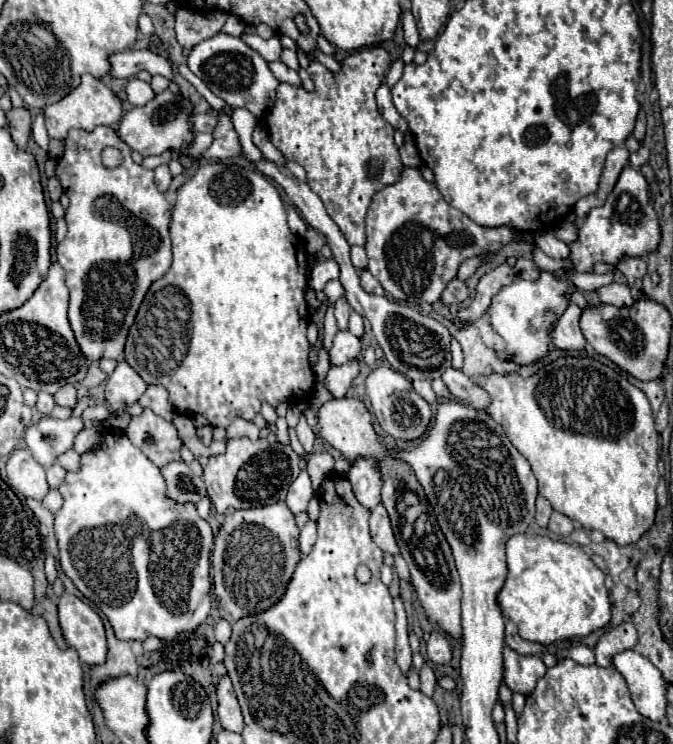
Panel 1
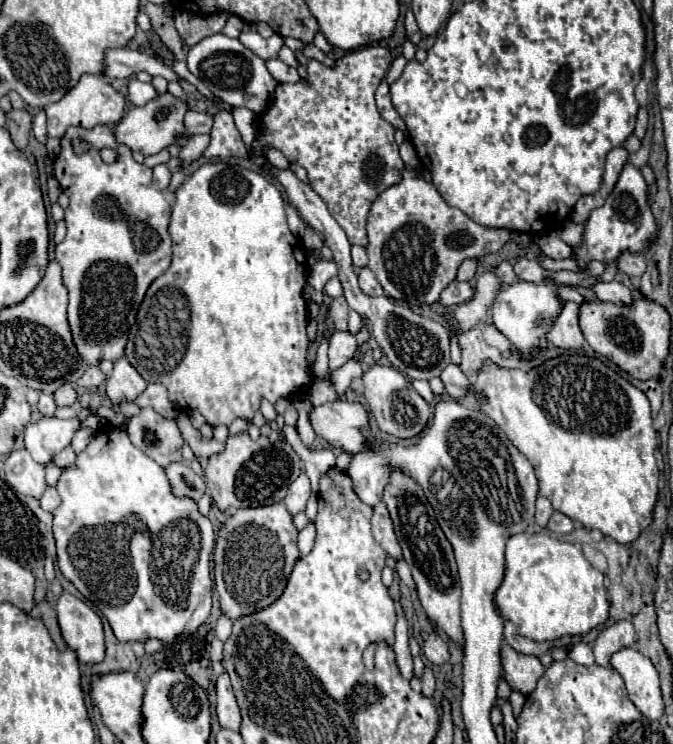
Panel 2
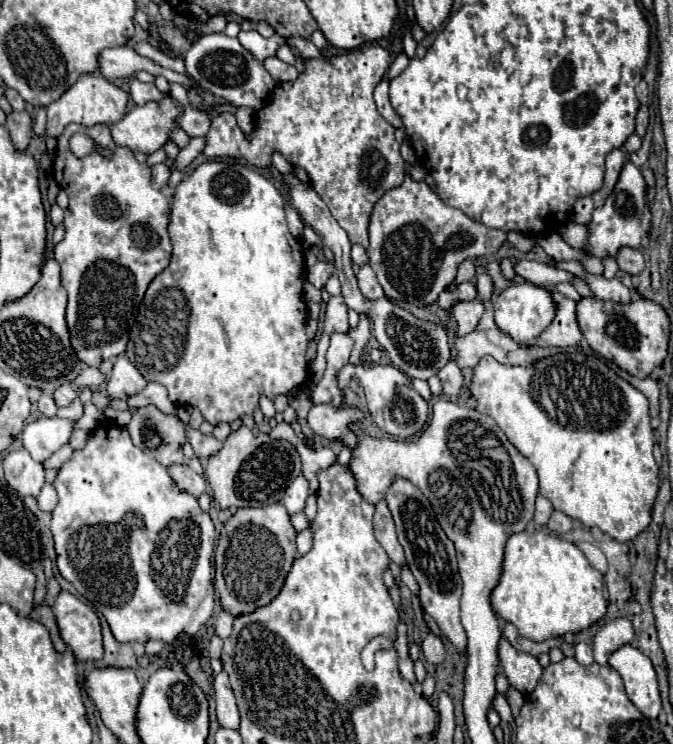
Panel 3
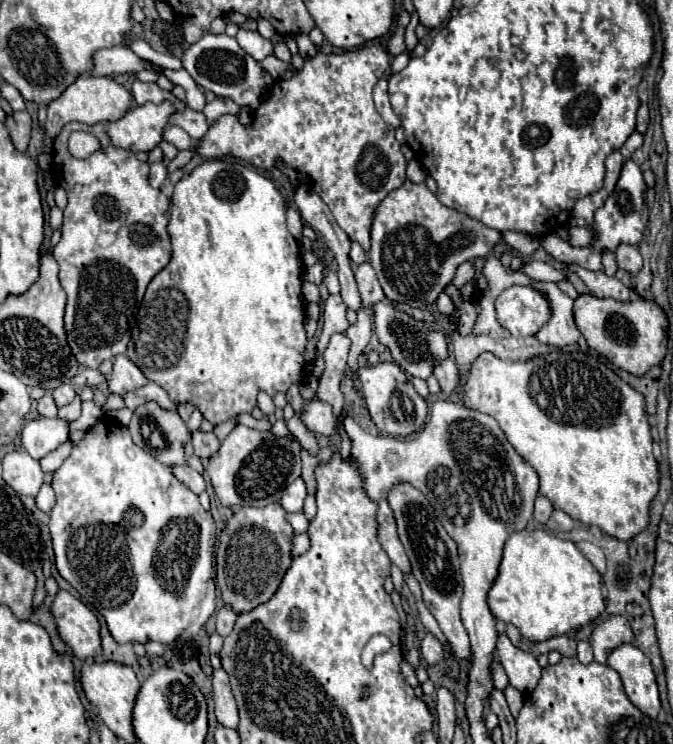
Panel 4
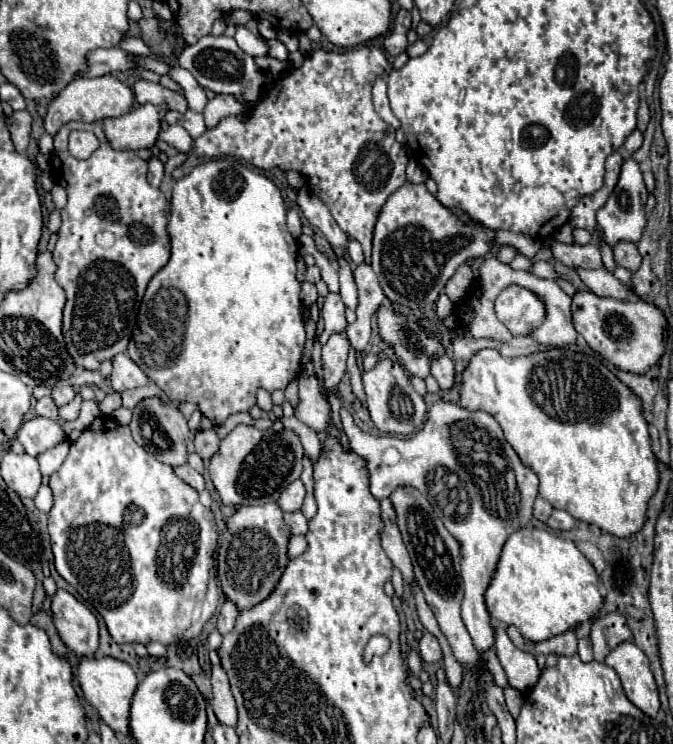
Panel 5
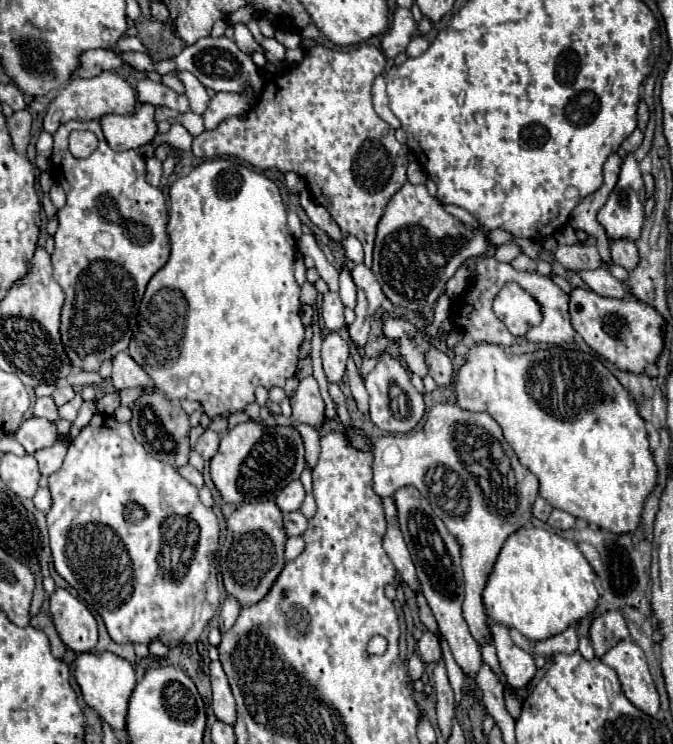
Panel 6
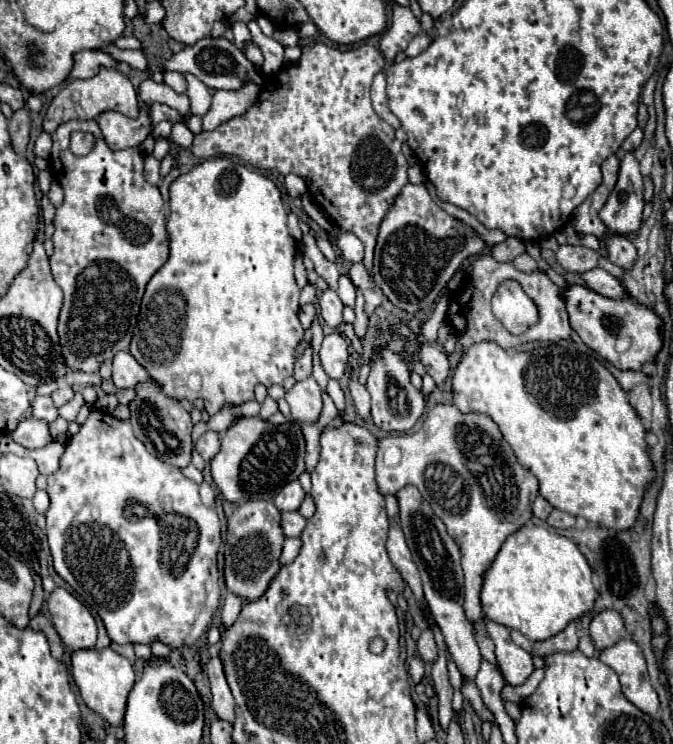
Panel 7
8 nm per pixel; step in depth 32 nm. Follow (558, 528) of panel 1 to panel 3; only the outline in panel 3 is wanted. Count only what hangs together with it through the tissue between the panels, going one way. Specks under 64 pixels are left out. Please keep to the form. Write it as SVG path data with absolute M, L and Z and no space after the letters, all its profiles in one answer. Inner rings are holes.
M554 512L546 524L556 534L566 534L572 530L572 520L564 512Z

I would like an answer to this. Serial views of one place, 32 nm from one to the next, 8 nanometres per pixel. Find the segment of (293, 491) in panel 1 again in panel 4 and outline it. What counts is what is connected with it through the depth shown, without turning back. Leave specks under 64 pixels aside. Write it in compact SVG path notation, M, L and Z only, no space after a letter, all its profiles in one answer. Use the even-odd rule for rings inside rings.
M296 478L282 494L282 508L286 512L302 512L304 506L304 498L306 498L306 484L302 478Z

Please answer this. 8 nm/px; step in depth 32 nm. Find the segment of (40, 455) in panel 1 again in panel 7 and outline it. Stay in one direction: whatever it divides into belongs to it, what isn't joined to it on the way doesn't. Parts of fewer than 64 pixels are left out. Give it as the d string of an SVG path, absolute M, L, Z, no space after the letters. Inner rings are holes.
M38 418L22 420L18 424L18 428L12 432L12 438L28 450L36 450L36 448L42 448L42 446L54 442L48 422L38 420Z

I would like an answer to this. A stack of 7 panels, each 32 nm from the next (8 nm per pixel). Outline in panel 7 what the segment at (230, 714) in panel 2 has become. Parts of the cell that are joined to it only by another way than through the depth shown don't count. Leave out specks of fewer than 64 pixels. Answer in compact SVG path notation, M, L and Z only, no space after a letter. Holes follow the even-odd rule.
M212 658L208 664L208 678L210 678L210 686L212 686L212 708L216 712L216 716L224 722L234 722L234 696L230 692L230 686L226 682L220 658Z

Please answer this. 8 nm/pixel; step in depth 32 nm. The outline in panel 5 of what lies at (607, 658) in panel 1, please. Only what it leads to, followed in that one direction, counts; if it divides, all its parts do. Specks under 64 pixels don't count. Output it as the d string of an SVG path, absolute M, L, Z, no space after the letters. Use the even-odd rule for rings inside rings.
M608 614L596 620L590 632L590 642L594 646L594 660L604 662L608 652L626 640L632 640L632 632L622 614Z

